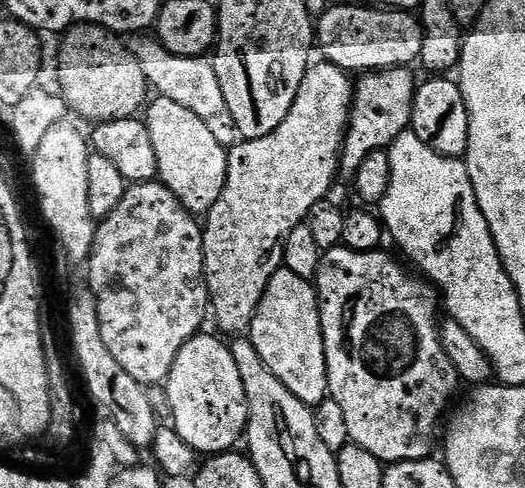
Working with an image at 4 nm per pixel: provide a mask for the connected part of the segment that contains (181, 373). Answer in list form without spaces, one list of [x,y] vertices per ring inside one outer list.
[[[195,334],[170,368],[168,381],[168,406],[172,409],[171,425],[182,436],[190,449],[200,456],[211,456],[231,451],[236,441],[245,437],[248,428],[248,406],[242,376],[231,354],[227,341],[219,342],[212,334]]]

